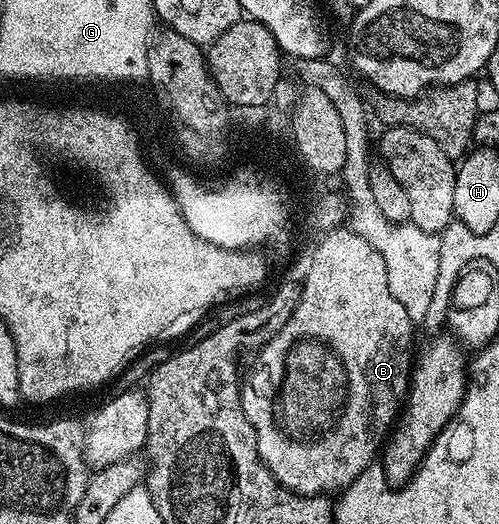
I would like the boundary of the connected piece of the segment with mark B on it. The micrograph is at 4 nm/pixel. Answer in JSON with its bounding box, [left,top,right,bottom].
[240,230,416,496]

